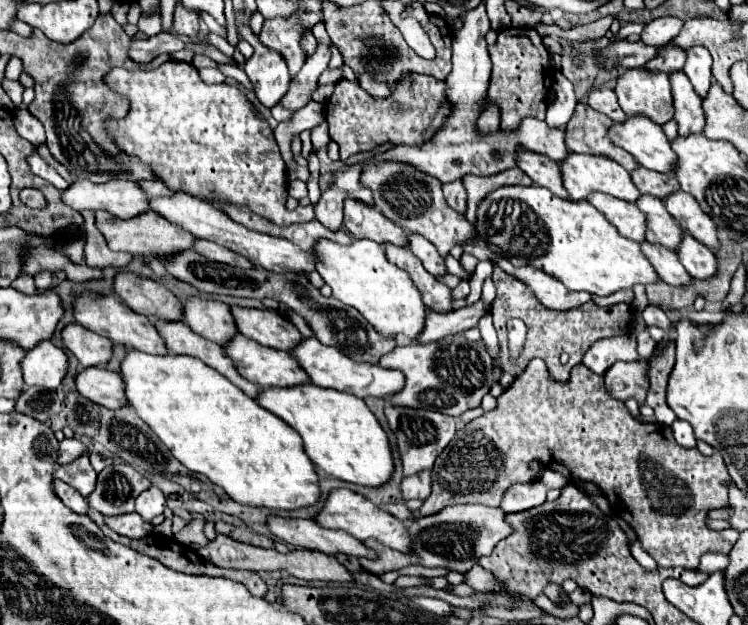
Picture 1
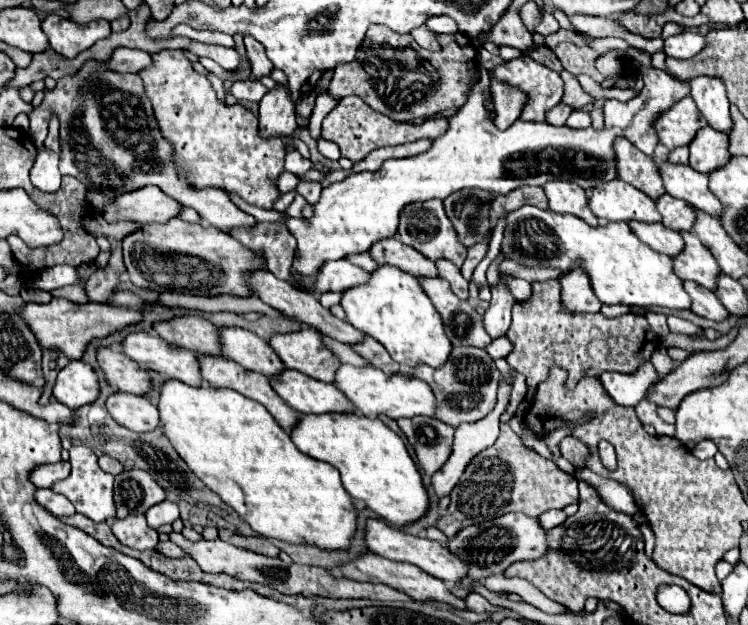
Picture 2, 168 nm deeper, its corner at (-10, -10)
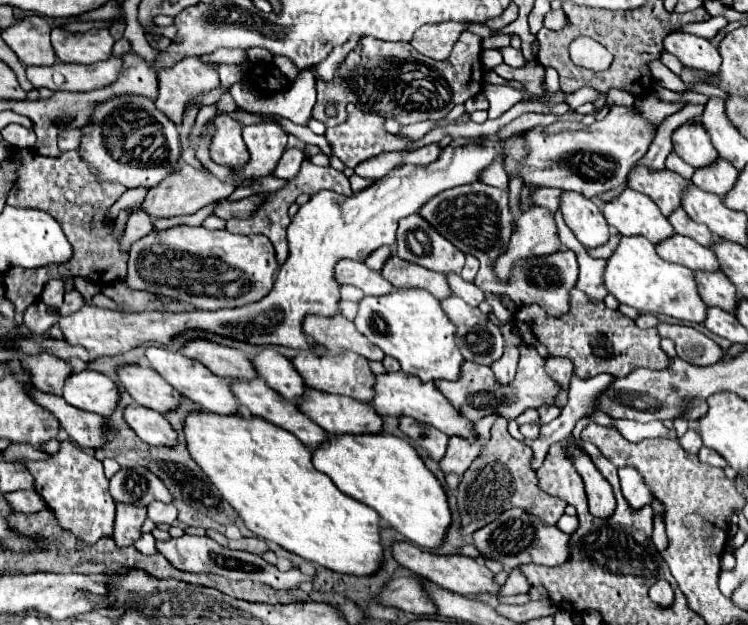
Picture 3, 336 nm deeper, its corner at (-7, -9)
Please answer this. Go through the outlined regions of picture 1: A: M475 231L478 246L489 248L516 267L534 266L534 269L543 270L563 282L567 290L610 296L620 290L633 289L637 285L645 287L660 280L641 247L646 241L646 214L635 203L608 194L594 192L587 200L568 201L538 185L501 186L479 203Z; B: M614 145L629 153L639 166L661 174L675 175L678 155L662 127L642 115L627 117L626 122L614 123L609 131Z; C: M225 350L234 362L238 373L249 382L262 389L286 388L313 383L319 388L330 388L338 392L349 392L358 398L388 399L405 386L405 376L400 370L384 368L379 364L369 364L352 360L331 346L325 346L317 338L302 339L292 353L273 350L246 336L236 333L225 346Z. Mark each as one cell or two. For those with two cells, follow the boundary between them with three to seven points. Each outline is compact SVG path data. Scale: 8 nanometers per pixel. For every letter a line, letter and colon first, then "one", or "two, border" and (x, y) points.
A: two, border (586, 200), (622, 235), (640, 243)
B: one
C: two, border (291, 353), (302, 368), (311, 382)

